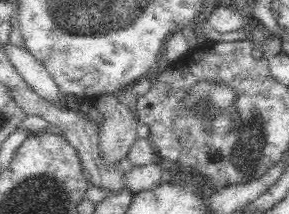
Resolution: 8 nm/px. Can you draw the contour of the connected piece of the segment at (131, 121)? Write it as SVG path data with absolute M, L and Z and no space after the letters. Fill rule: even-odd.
M113 94L98 96L91 103L103 115L99 136L101 154L107 163L118 166L120 159L127 155L136 141L137 127L140 124L137 110L118 102Z

